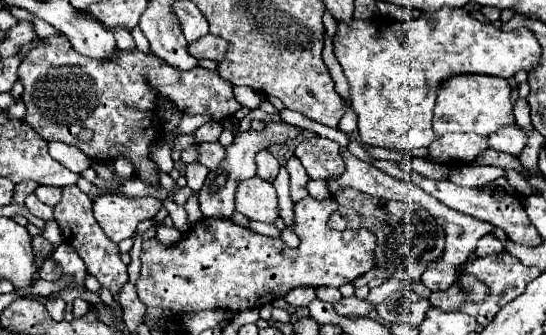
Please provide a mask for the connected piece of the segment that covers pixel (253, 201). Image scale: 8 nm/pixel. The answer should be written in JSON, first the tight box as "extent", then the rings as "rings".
{"extent":[236,177,278,223],"rings":[[[252,177],[242,181],[236,191],[236,211],[246,215],[250,221],[274,223],[278,215],[278,199],[272,183]]]}

